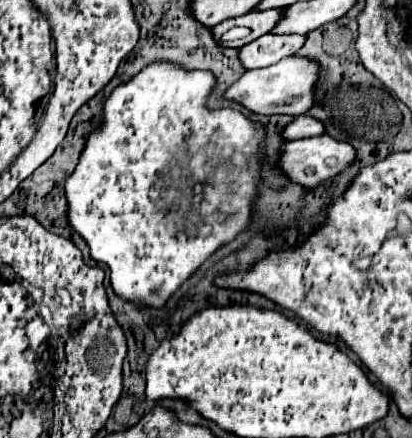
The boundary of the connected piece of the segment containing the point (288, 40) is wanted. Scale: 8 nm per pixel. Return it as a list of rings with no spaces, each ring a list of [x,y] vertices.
[[[264,34],[262,38],[240,48],[242,64],[248,70],[272,66],[282,58],[296,54],[304,46],[306,38],[306,34]]]

